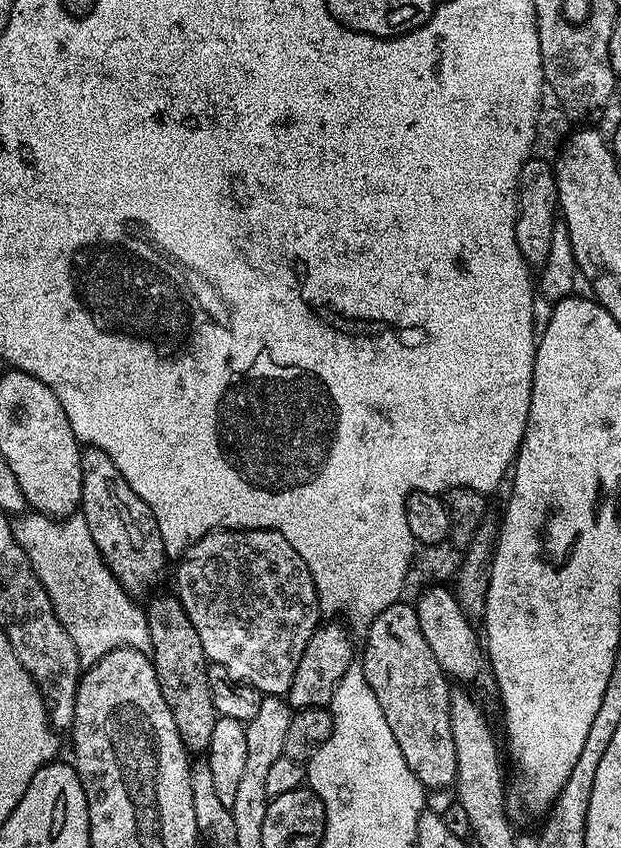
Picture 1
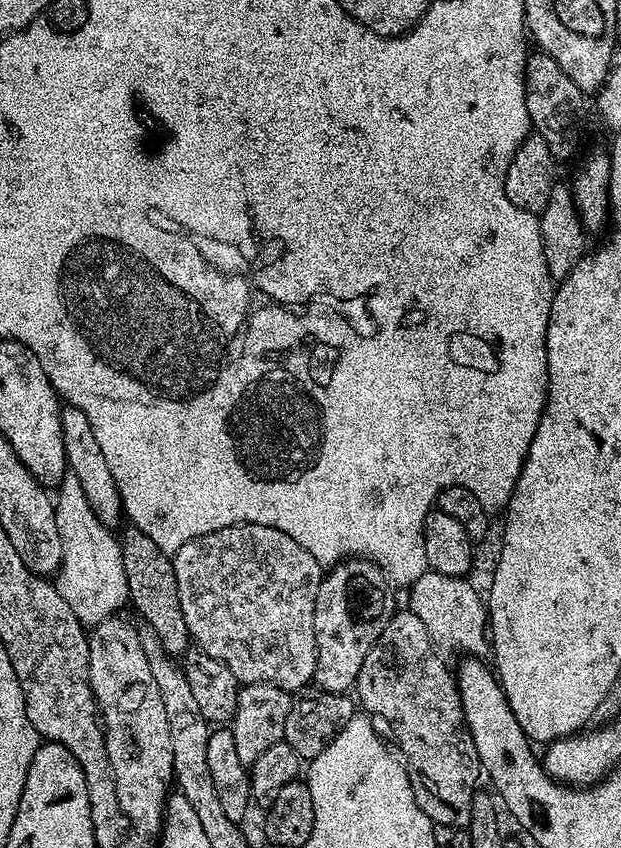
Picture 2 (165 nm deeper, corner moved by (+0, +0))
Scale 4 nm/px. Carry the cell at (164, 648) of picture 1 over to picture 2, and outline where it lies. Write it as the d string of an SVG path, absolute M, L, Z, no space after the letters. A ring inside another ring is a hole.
M133 526L126 528L119 541L131 607L136 607L137 614L141 616L139 619L158 634L158 642L162 642L162 650L166 650L168 656L183 657L190 648L190 637L186 618L182 618L182 602L178 602L178 578L174 574L172 556L158 550L158 545L146 538L142 530Z

